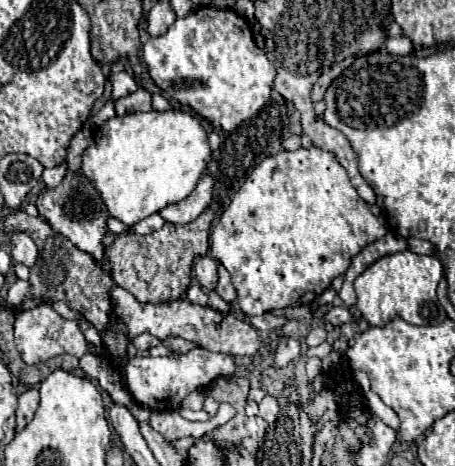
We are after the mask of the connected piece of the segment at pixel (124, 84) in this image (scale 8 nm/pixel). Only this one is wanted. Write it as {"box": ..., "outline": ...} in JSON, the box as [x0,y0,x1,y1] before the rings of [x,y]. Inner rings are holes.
{"box":[110,70,140,100],"outline":[[[126,70],[110,76],[110,82],[112,82],[112,100],[124,98],[124,96],[132,94],[136,88],[140,88],[140,84],[136,82],[136,78],[132,74],[128,74]]]}

